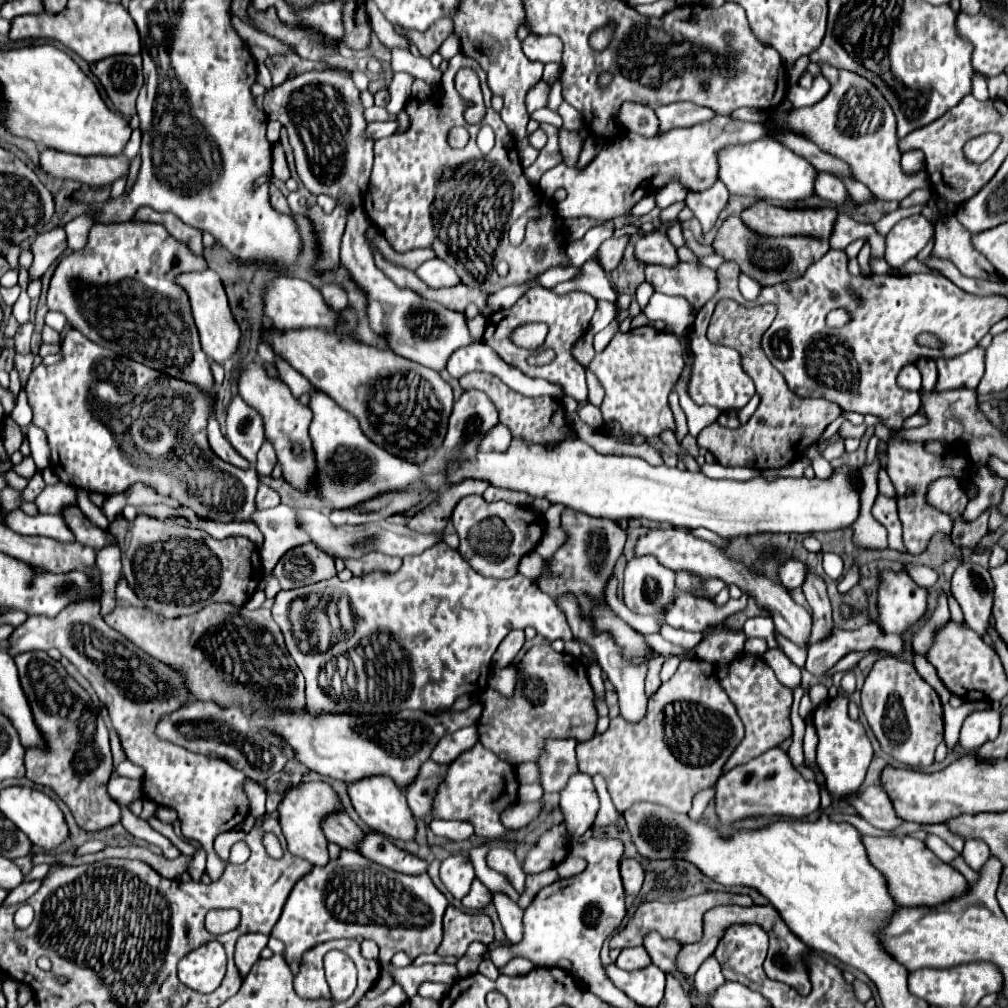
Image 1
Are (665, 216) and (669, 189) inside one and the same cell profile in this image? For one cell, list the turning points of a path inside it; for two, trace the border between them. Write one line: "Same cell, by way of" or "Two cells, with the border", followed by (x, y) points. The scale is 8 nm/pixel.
Two cells, with the border (662, 210), (665, 210), (666, 208), (668, 208), (668, 206), (671, 206), (672, 204), (684, 201)

